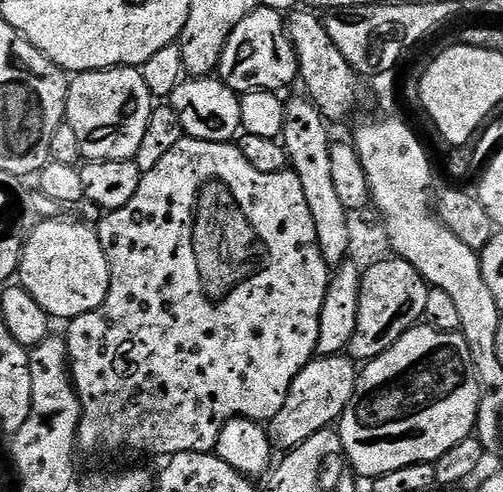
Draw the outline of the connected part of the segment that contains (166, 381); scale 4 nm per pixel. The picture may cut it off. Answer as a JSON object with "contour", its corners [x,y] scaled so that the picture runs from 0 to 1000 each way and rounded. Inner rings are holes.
{"contour":[[[364,280],[358,289],[350,289],[350,297],[342,297],[342,305],[334,305],[334,313],[326,313],[326,321],[318,321],[318,329],[310,329],[310,337],[300,350],[284,356],[278,386],[270,386],[270,396],[264,398],[262,411],[254,411],[254,419],[239,419],[239,427],[213,431],[201,443],[205,447],[191,455],[191,470],[203,494],[207,516],[219,535],[219,587],[207,614],[189,634],[159,638],[149,650],[137,652],[133,667],[139,669],[127,675],[127,689],[139,722],[139,760],[147,789],[155,795],[159,825],[163,827],[163,856],[155,868],[155,911],[171,919],[276,919],[282,927],[322,927],[320,931],[356,927],[368,919],[423,921],[433,909],[441,868],[453,856],[465,854],[473,846],[515,858],[535,858],[541,850],[549,850],[549,841],[557,841],[557,833],[565,825],[565,809],[573,801],[588,760],[596,760],[596,752],[604,752],[604,744],[612,744],[616,734],[626,730],[632,713],[632,689],[636,687],[636,630],[644,622],[644,606],[660,559],[658,539],[648,535],[640,502],[632,490],[620,427],[612,427],[612,409],[604,402],[604,378],[596,378],[596,362],[590,354],[583,346],[551,350],[549,354],[517,354],[517,346],[499,337],[493,321],[485,321],[485,313],[465,289],[431,293],[429,289]]]}

